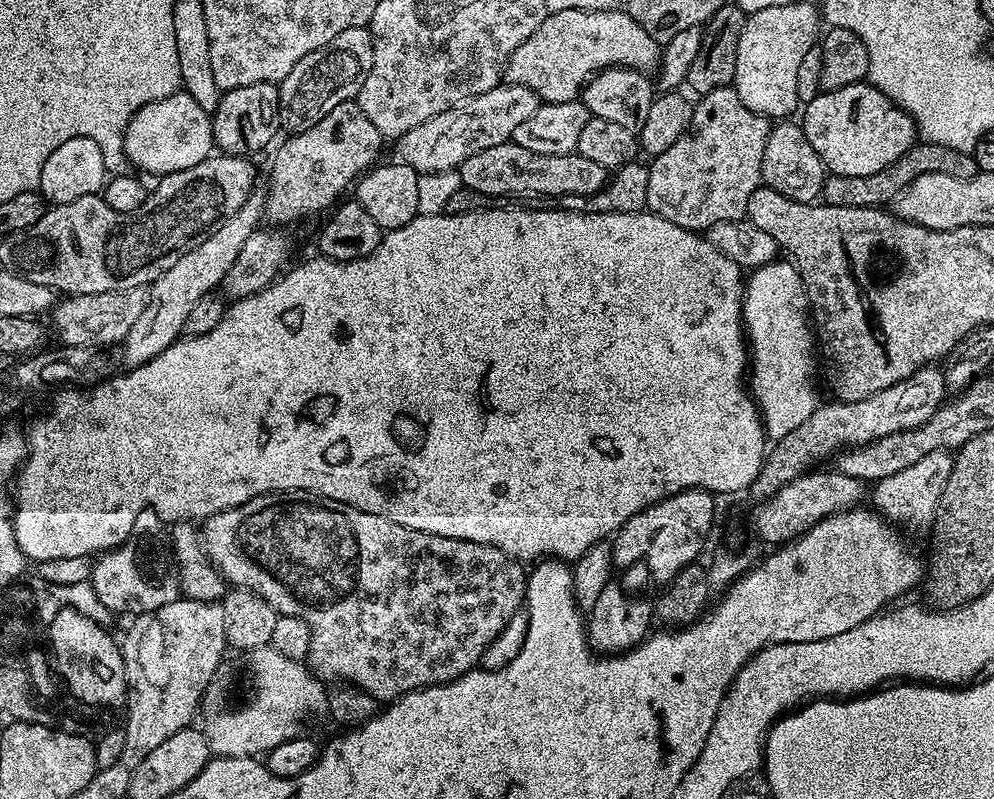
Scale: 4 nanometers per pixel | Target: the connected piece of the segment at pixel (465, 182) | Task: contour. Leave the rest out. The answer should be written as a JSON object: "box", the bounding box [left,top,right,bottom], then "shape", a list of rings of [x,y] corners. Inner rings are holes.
{"box":[458,143,609,196],"shape":[[[514,143],[490,146],[490,150],[482,150],[482,154],[474,154],[466,158],[458,169],[459,183],[470,190],[478,190],[478,194],[487,196],[589,196],[602,190],[608,182],[609,169],[597,162],[580,156],[578,151],[570,154],[534,154],[534,150],[526,150]]]}

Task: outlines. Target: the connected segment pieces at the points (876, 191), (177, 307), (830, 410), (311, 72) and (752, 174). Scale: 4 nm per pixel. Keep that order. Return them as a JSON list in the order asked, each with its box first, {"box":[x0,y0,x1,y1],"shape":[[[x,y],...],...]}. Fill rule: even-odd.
[{"box":[820,144,977,208],"shape":[[[913,144],[898,162],[890,162],[886,170],[878,170],[878,174],[828,174],[824,177],[824,185],[820,191],[823,203],[830,206],[850,206],[851,208],[879,208],[895,201],[914,182],[914,178],[922,178],[924,174],[950,174],[950,178],[974,178],[977,174],[976,157],[973,153],[962,150],[950,150],[950,146]]]},{"box":[122,191,264,369],"shape":[[[252,191],[240,209],[226,222],[222,222],[222,226],[218,226],[218,230],[214,230],[214,234],[210,234],[202,246],[194,246],[190,254],[182,254],[182,258],[178,258],[178,262],[174,262],[166,274],[152,283],[148,288],[147,306],[142,310],[138,322],[130,326],[130,332],[122,342],[125,369],[137,368],[150,362],[150,358],[162,354],[162,350],[181,339],[190,309],[197,304],[198,298],[219,289],[226,270],[234,264],[234,258],[238,258],[238,250],[242,250],[246,238],[250,238],[250,234],[261,227],[264,220],[264,198],[263,191]]]},{"box":[750,363,946,500],"shape":[[[935,363],[927,364],[925,368],[919,368],[917,372],[914,374],[910,374],[910,378],[903,379],[902,382],[895,383],[894,386],[888,386],[885,390],[880,390],[875,394],[870,394],[866,398],[859,399],[858,402],[850,402],[846,403],[844,401],[830,400],[830,403],[824,404],[821,403],[817,405],[816,409],[812,414],[810,414],[809,418],[806,418],[805,422],[802,422],[801,426],[798,426],[797,429],[790,431],[789,434],[780,440],[777,440],[773,443],[773,446],[767,451],[765,455],[764,464],[762,466],[762,470],[758,474],[758,478],[755,482],[752,483],[752,487],[750,489],[751,495],[755,495],[755,499],[761,500],[766,497],[770,497],[777,491],[777,489],[781,488],[781,486],[788,484],[788,482],[796,479],[799,475],[801,475],[810,465],[816,460],[822,460],[826,457],[829,458],[837,453],[839,450],[844,450],[849,447],[856,447],[858,445],[869,444],[871,441],[877,440],[879,437],[886,437],[888,434],[900,433],[902,430],[908,429],[916,429],[918,426],[922,425],[924,422],[928,421],[937,411],[937,409],[941,408],[942,405],[946,403],[946,389],[944,383],[944,368],[937,366]]]},{"box":[280,27,374,134],"shape":[[[367,27],[342,30],[334,42],[322,46],[322,50],[314,50],[314,54],[306,54],[290,74],[281,80],[280,92],[280,128],[285,133],[295,134],[310,130],[334,106],[342,106],[342,102],[355,100],[362,90],[362,82],[366,82],[366,74],[370,74],[370,66],[374,62],[374,46],[372,33]]]},{"box":[646,86,770,233],"shape":[[[729,86],[703,93],[695,101],[693,117],[689,128],[685,130],[674,146],[651,157],[648,164],[650,183],[646,190],[648,199],[647,211],[674,222],[674,226],[689,228],[691,232],[703,233],[718,222],[742,220],[747,217],[750,194],[761,187],[760,171],[762,170],[762,150],[770,131],[770,121],[766,116],[759,116],[750,110],[738,98],[735,87]]]}]

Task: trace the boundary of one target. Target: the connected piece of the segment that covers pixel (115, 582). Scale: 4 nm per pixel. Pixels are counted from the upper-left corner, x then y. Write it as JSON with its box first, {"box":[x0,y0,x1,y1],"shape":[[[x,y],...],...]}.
{"box":[90,542,181,618],"shape":[[[125,542],[110,552],[95,557],[90,581],[103,606],[113,614],[129,612],[135,618],[143,612],[153,612],[170,602],[181,599],[180,575],[167,551],[152,544]]]}

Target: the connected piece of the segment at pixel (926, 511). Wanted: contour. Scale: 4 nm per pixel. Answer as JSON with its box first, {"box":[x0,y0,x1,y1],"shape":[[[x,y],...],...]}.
{"box":[870,452,954,528],"shape":[[[935,452],[934,454],[926,454],[926,458],[919,459],[914,462],[914,466],[906,466],[906,470],[898,470],[898,474],[890,474],[888,478],[882,478],[875,481],[873,490],[870,492],[870,500],[874,505],[875,511],[883,516],[885,520],[893,525],[909,524],[912,528],[920,528],[931,525],[936,514],[936,503],[938,498],[942,498],[942,490],[946,487],[946,482],[950,482],[950,470],[952,469],[952,461],[954,459],[952,452]]]}

